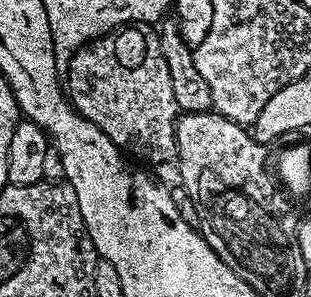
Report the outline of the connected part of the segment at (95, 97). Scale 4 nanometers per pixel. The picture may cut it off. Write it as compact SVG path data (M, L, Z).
M131 24L125 28L119 28L95 41L93 44L87 44L70 59L68 63L70 69L70 94L68 92L68 101L79 115L87 118L92 124L96 124L96 128L100 128L100 132L104 132L104 136L108 136L108 140L112 140L112 144L116 144L123 155L139 158L143 167L152 171L153 177L162 184L174 184L179 181L178 173L178 120L180 111L176 104L176 95L172 93L172 76L168 76L168 64L164 64L164 52L160 48L160 34L157 29L147 28L142 24Z

